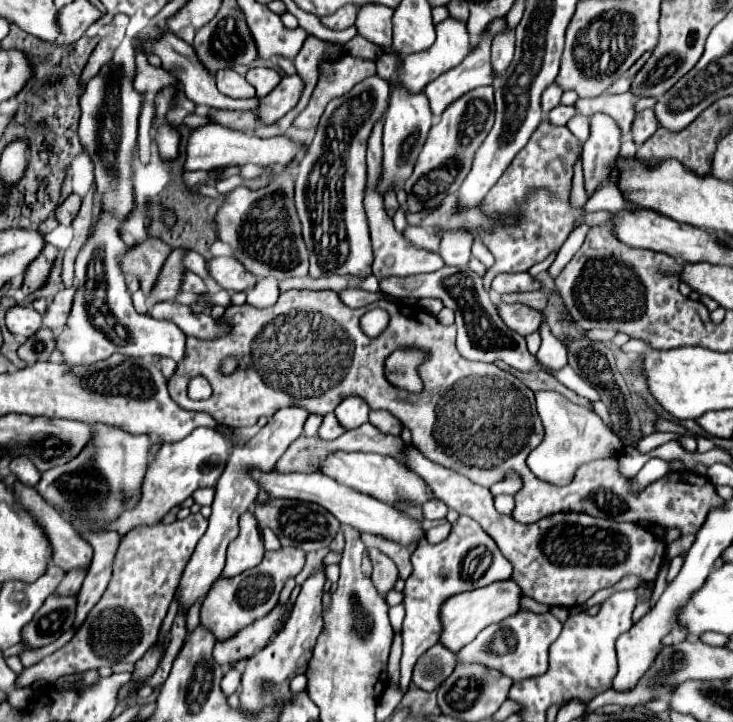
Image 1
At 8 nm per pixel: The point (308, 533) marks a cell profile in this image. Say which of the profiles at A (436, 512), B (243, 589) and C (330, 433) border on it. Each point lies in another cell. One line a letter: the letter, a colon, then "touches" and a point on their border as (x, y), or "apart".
A: apart
B: touches (294, 547)
C: apart

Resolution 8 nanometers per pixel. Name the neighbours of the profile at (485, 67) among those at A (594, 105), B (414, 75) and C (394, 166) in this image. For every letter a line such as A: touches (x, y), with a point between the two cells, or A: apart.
A: apart
B: touches (450, 68)
C: touches (429, 104)

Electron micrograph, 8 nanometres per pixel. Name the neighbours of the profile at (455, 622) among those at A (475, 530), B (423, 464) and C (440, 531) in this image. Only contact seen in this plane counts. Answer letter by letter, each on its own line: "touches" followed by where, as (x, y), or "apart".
A: touches (459, 593)
B: touches (517, 585)
C: apart

